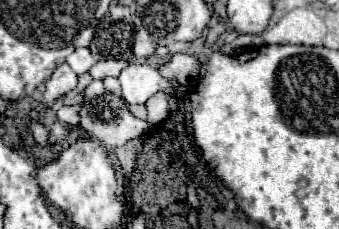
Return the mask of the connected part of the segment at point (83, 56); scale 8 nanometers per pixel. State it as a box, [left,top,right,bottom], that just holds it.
[67,48,95,74]

